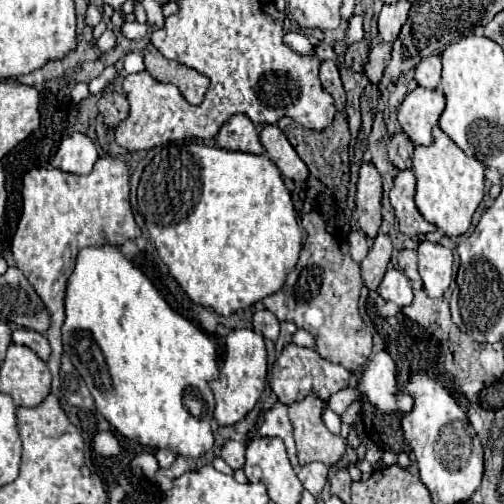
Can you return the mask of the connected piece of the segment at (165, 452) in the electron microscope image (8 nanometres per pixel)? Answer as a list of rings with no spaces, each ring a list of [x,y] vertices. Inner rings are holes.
[[[159,449],[155,455],[161,467],[171,467],[177,461],[177,453],[173,449]]]

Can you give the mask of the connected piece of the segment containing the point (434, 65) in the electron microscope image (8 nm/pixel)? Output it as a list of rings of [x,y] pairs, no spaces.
[[[429,55],[425,57],[419,67],[415,69],[415,79],[421,87],[435,89],[441,81],[441,57],[439,55]]]

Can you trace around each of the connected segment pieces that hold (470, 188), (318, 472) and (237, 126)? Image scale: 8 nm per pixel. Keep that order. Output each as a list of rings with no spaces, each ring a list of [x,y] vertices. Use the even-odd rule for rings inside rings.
[[[433,127],[433,143],[429,147],[417,145],[413,153],[413,173],[417,177],[417,209],[445,235],[463,235],[469,229],[471,217],[485,195],[483,171],[485,167],[479,159],[467,157],[439,127]]]
[[[313,461],[313,463],[307,463],[299,469],[299,479],[303,483],[303,487],[307,491],[311,491],[315,497],[323,491],[325,483],[327,483],[327,473],[329,473],[329,467],[319,463],[319,461]]]
[[[243,113],[231,115],[231,119],[219,129],[217,145],[223,149],[229,149],[229,151],[247,151],[247,153],[255,153],[255,155],[265,153],[255,125]]]

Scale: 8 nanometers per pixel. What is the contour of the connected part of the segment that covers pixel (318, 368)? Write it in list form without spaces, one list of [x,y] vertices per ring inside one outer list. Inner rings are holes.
[[[289,343],[283,349],[283,353],[279,355],[279,359],[275,361],[273,371],[271,371],[271,389],[275,391],[279,401],[285,405],[301,401],[307,395],[315,395],[323,401],[329,401],[329,397],[333,393],[337,393],[339,389],[345,389],[345,385],[349,385],[349,381],[351,381],[351,373],[345,367],[323,359],[315,349],[299,347],[293,343]]]

